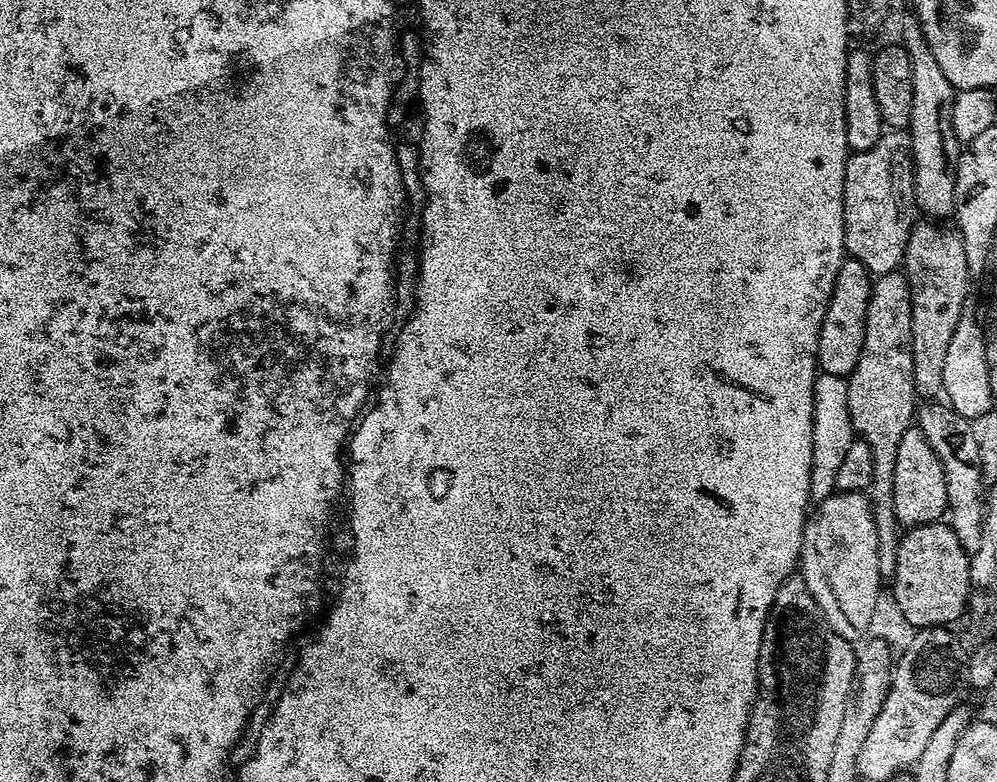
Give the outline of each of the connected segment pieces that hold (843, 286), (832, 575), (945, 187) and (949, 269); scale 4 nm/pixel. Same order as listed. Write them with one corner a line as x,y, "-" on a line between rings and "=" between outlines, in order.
845,258
838,266
838,278
834,278
834,290
828,299
828,309
818,334
816,363
820,372
847,378
862,358
862,342
866,334
866,310
874,277
862,266
862,262
=
837,490
815,505
804,525
804,547
800,549
799,567
827,624
849,642
867,637
868,627
876,616
882,581
878,570
878,534
874,534
872,501
865,493
=
908,14
905,18
898,40
903,44
906,54
910,54
910,74
914,82
914,102
910,102
910,122
906,131
908,137
912,139
912,173
916,188
916,207
928,218
951,217
956,207
956,164
960,160
962,151
961,142
954,134
954,122
950,122
957,89
953,88
946,74
942,74
942,66
938,66
938,62
935,61
934,52
930,50
920,29
920,21
915,15
=
924,218
913,223
912,233
904,251
902,271
910,286
910,306
912,307
912,353
914,354
914,382
916,394
920,398
936,398
943,393
942,369
946,366
946,349
950,338
954,338
954,326
958,326
960,315
966,310
964,298
968,294
970,273
966,266
966,246
955,227
943,228
943,223

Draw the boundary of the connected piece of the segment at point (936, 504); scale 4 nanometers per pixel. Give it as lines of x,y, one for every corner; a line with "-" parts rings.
910,427
902,434
902,442
898,442
898,459
894,461
894,514
900,525
909,529
919,524
935,524
947,510
946,474
942,462
938,462
938,454
934,454
919,427

